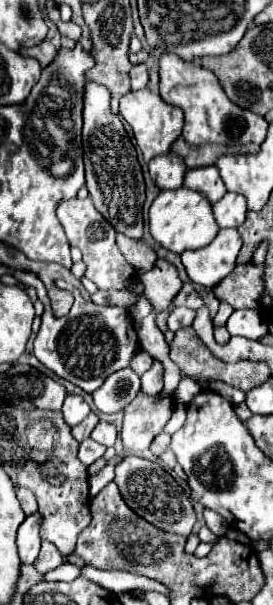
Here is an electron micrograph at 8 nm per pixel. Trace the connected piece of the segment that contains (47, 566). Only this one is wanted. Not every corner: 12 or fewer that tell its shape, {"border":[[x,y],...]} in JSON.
{"border":[[42,542],[34,562],[40,574],[54,570],[64,556],[52,542]]}

